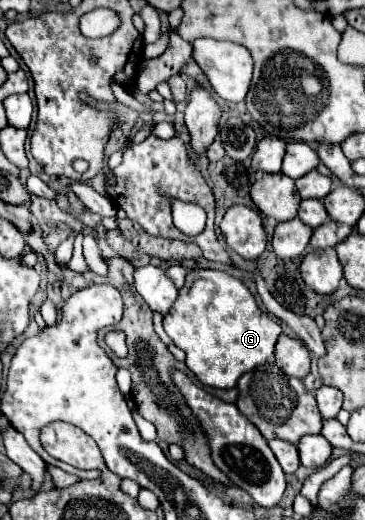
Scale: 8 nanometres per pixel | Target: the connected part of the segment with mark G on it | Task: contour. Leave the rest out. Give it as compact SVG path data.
M194 269L186 275L178 299L164 317L164 331L186 353L186 365L202 385L232 389L240 375L274 355L280 325L260 311L248 287L224 271Z

